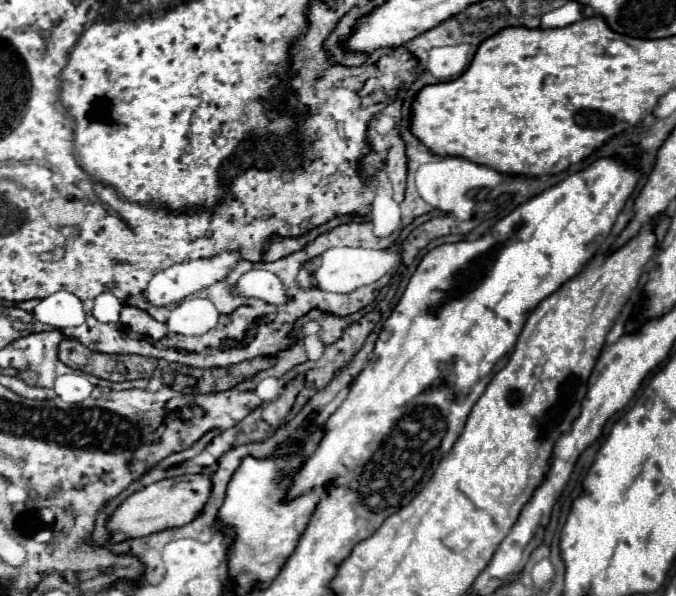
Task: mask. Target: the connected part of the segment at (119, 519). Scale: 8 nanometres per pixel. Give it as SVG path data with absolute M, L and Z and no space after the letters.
M183 474L175 478L165 478L155 484L149 484L131 496L127 496L107 520L107 530L111 542L123 542L129 538L147 536L161 532L165 528L177 528L191 522L207 504L211 494L211 478L205 474Z

